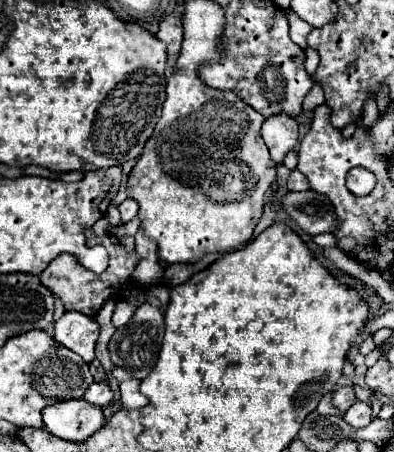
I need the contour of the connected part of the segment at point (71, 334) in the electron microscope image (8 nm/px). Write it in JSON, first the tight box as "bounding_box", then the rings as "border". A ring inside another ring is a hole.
{"bounding_box":[54,311,98,363],"border":[[[66,311],[54,325],[54,339],[70,351],[78,353],[86,363],[94,359],[94,347],[98,337],[98,321],[76,311]]]}

